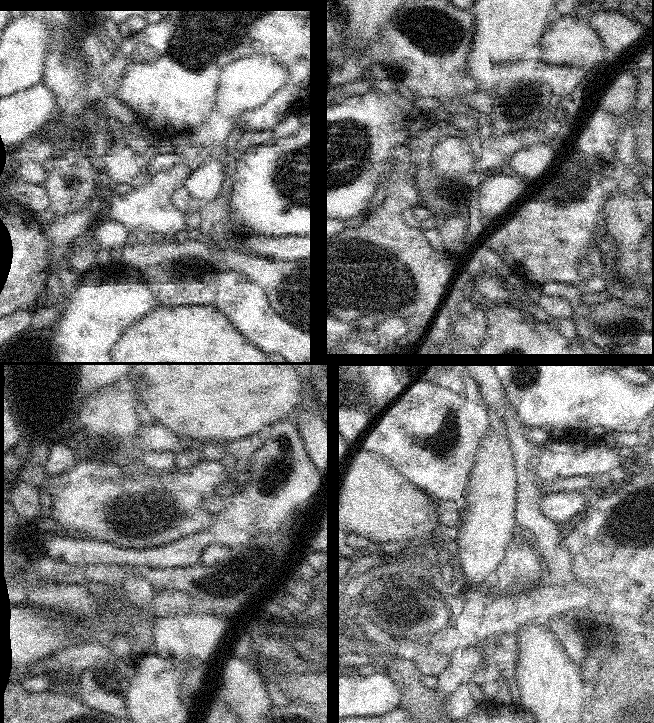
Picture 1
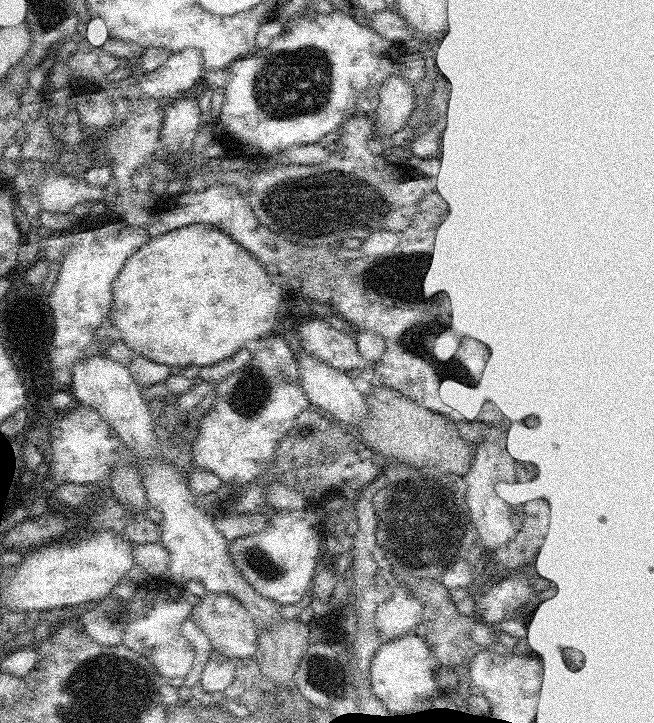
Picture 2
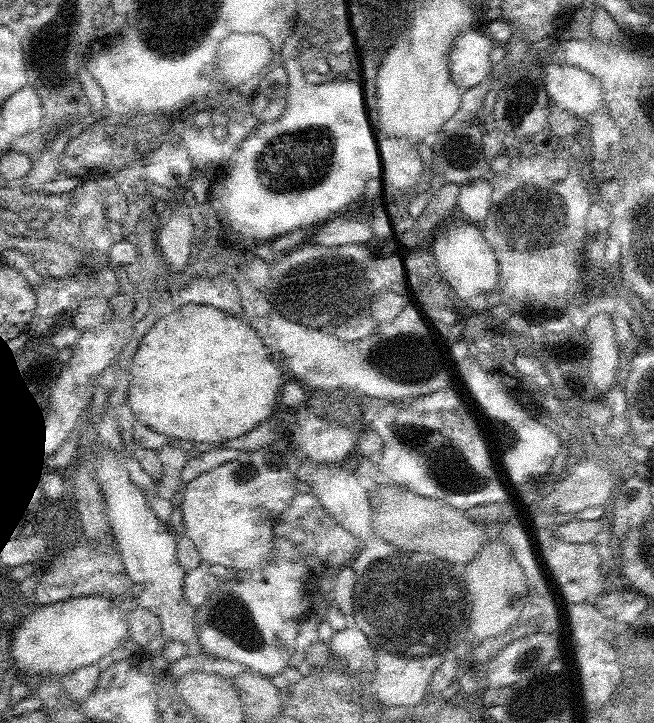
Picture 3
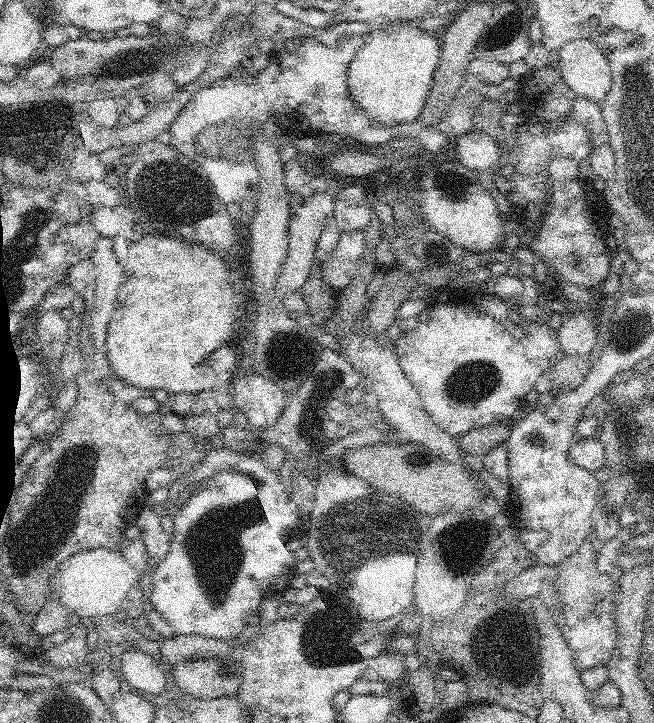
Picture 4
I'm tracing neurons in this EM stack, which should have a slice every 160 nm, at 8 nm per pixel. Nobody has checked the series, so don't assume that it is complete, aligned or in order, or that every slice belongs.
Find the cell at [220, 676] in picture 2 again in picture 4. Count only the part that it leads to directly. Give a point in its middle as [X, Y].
[134, 711]

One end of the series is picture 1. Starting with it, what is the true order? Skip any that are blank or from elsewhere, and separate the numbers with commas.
1, 2, 3, 4

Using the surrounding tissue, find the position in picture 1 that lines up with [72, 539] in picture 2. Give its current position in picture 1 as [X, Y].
[62, 593]

